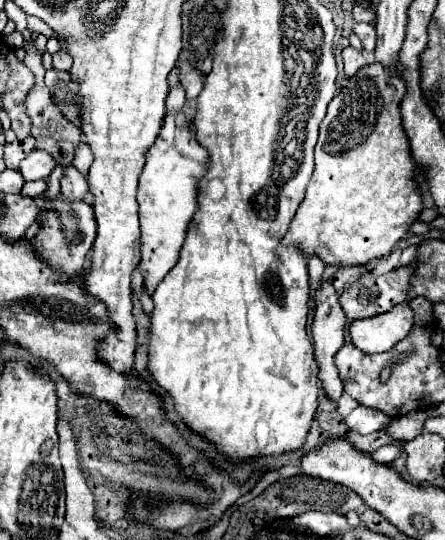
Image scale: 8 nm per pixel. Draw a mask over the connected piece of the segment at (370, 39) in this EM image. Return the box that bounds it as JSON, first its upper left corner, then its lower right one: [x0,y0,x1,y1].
[352,23,376,53]

